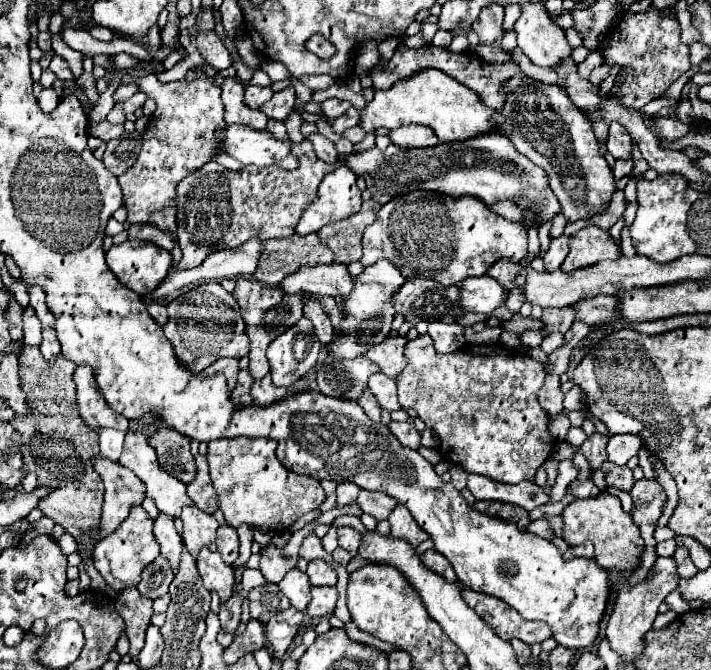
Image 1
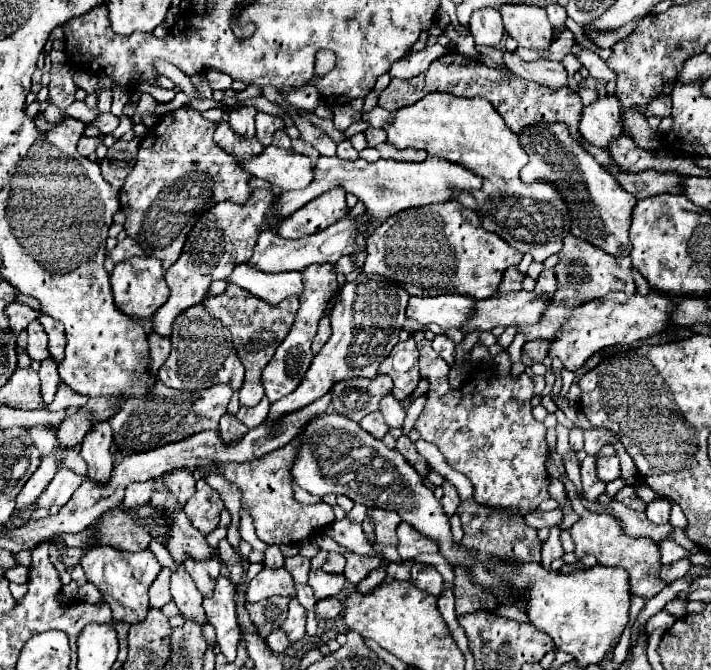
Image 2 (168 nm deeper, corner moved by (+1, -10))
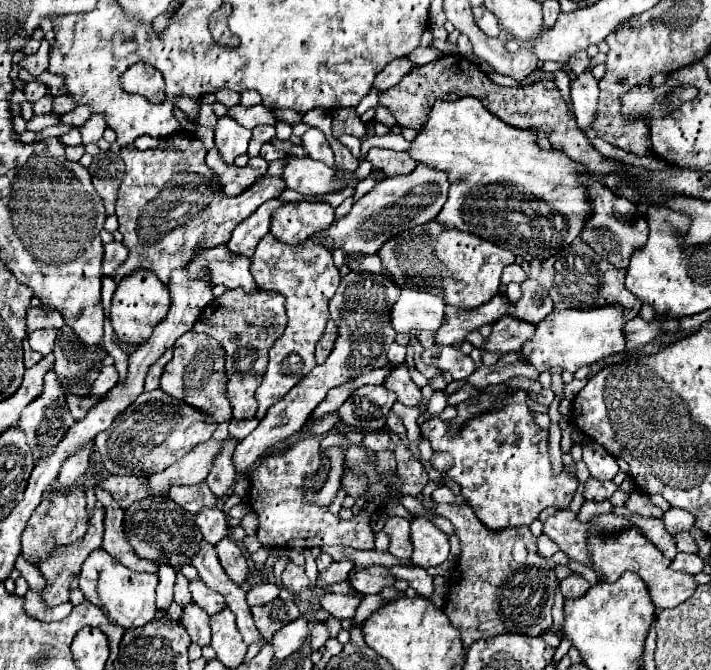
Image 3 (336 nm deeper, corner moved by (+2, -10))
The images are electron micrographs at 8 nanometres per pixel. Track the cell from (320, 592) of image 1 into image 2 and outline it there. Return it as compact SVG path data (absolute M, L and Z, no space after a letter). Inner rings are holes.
M325 598L325 600L317 600L317 604L315 604L315 614L325 620L339 616L341 610L343 610L343 604L339 598Z

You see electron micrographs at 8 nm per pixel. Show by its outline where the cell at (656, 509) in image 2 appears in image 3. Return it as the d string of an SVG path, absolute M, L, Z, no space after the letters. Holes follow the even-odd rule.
M670 508L668 512L664 512L662 520L664 520L664 526L670 534L688 532L694 526L694 516L686 510L680 510L680 508Z

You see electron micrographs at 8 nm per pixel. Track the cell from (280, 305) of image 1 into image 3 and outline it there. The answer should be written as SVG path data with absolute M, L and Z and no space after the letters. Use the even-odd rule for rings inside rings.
M242 288L230 290L222 300L226 300L228 306L220 302L220 298L214 298L208 308L200 314L200 320L196 322L194 332L206 332L208 336L214 336L220 346L226 352L226 396L232 404L232 414L236 420L254 418L256 414L256 398L254 392L262 382L262 376L266 372L268 364L268 350L272 344L282 336L284 324L286 324L286 312L284 312L284 296L278 292L250 292L246 294Z

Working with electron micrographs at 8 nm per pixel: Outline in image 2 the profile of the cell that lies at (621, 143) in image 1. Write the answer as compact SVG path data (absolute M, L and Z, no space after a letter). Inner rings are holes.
M605 96L595 100L587 106L581 114L579 132L591 144L609 150L611 142L623 136L623 122L621 122L621 104L613 96Z

